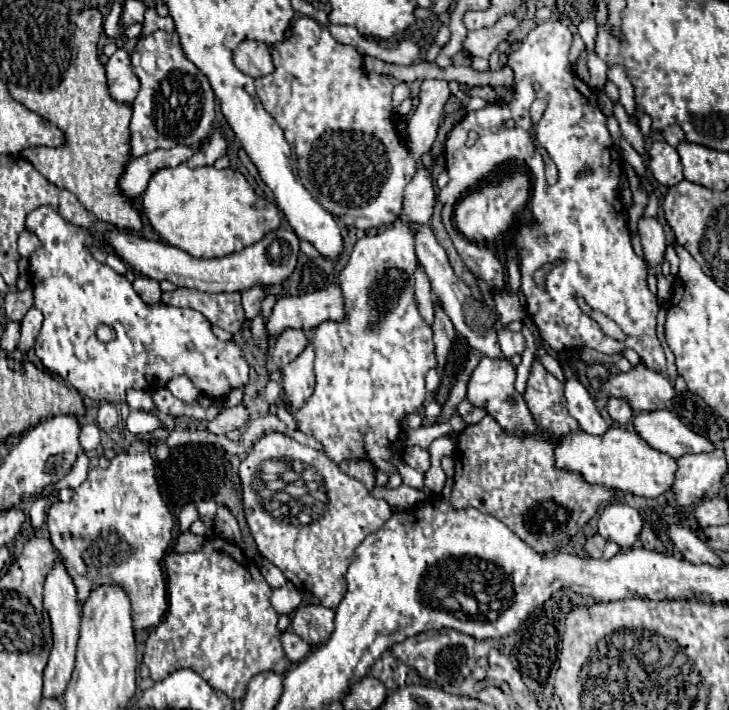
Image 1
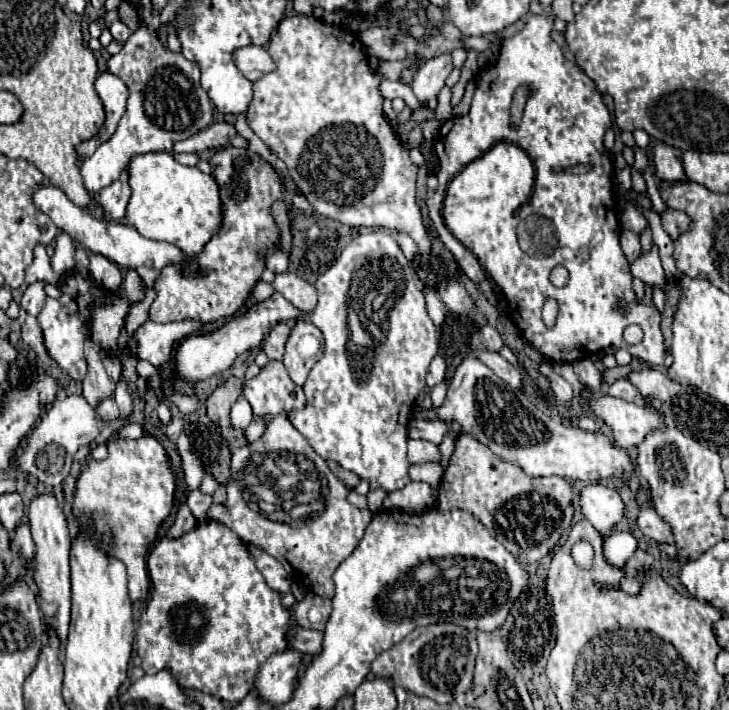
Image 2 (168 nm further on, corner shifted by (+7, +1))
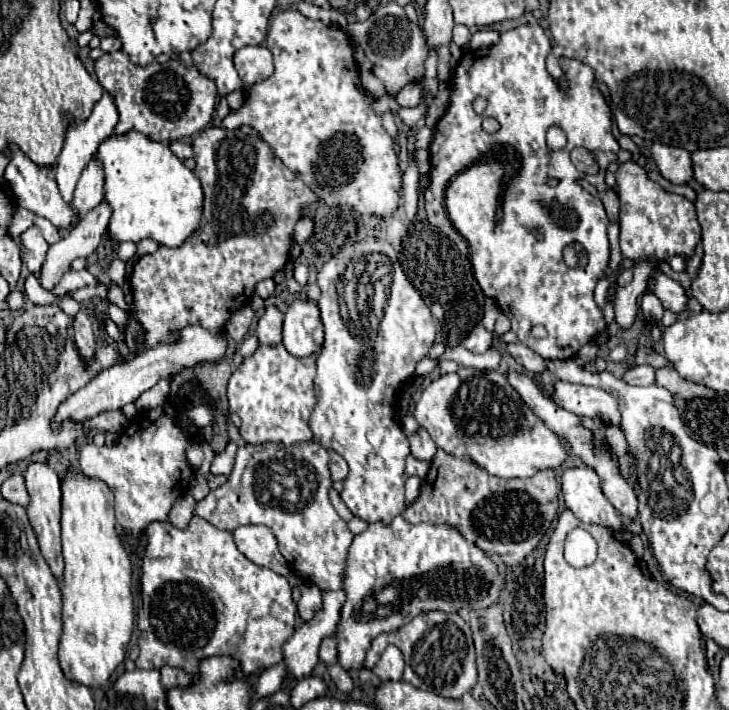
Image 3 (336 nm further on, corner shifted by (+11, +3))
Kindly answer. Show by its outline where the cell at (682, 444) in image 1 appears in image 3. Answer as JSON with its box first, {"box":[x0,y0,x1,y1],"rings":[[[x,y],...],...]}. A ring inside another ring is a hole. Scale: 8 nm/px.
{"box":[551,382,621,426],"rings":[[[557,382],[551,398],[555,400],[555,404],[577,416],[589,416],[605,426],[621,426],[617,400],[601,388]]]}

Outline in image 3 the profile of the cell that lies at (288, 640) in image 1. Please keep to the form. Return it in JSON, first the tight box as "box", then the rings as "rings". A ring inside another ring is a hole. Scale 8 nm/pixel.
{"box":[319,638,337,664],"rings":[[[325,638],[325,640],[321,642],[319,658],[321,658],[325,664],[335,664],[335,662],[337,662],[337,650],[335,650],[335,640],[333,640],[333,638]]]}

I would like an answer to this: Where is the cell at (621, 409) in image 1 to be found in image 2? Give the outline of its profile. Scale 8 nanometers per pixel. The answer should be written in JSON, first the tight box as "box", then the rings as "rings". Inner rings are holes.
{"box":[609,380,639,402],"rings":[[[615,380],[611,386],[609,386],[609,396],[617,396],[617,398],[623,398],[627,402],[635,402],[639,398],[639,390],[627,380]]]}

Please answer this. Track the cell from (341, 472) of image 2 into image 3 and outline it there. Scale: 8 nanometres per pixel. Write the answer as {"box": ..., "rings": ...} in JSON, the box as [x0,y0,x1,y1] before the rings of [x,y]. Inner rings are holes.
{"box":[329,450,349,481],"rings":[[[329,450],[329,471],[332,481],[343,481],[349,474],[349,466],[334,450]]]}

